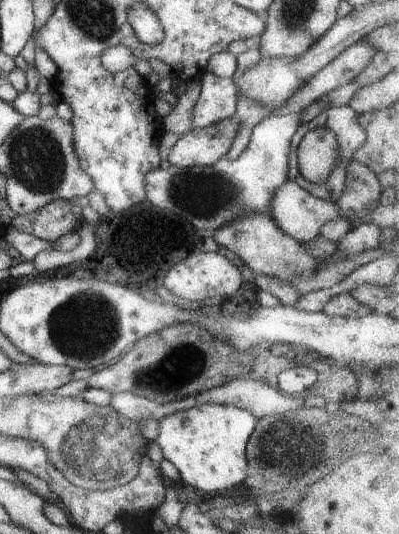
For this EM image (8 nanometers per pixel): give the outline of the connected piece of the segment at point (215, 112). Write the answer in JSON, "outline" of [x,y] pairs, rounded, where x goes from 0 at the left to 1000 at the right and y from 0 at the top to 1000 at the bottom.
{"outline":[[[509,135],[496,148],[501,170],[476,213],[479,243],[581,219],[596,182],[581,146]]]}

